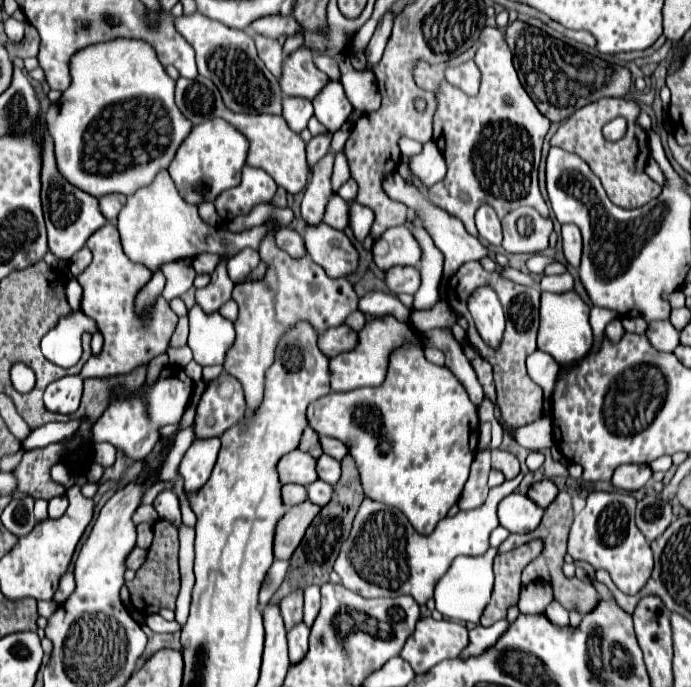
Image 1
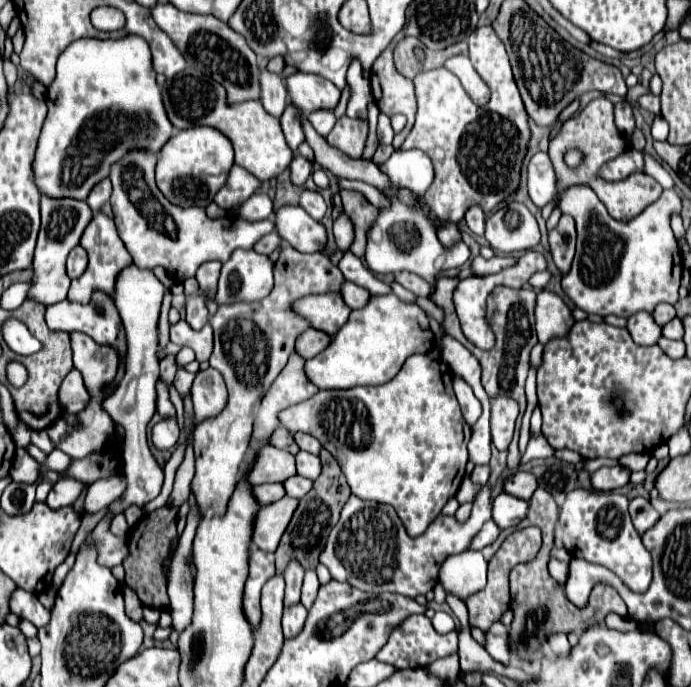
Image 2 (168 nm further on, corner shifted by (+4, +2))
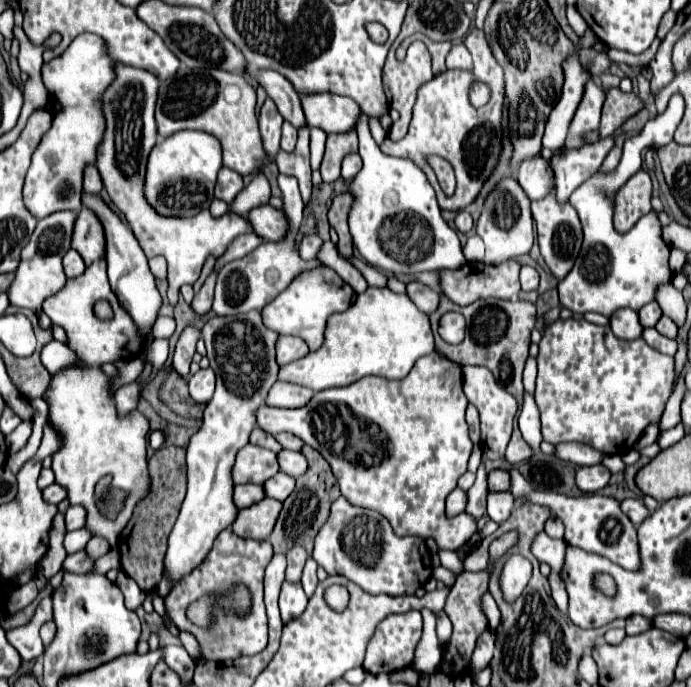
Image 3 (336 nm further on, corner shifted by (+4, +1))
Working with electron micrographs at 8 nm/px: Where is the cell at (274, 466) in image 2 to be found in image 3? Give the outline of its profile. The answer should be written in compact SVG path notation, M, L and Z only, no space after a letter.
M244 445L236 453L236 463L232 467L232 481L234 483L262 485L264 479L270 479L276 473L278 473L276 453L256 447L256 445Z

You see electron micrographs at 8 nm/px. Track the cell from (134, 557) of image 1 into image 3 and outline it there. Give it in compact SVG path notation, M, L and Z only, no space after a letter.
M78 551L74 555L68 555L62 563L62 571L64 573L86 573L88 569L92 569L92 559L88 559L86 551Z

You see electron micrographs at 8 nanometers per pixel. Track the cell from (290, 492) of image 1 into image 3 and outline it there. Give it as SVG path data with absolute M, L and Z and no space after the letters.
M234 485L234 503L238 509L250 507L252 503L258 503L260 499L264 499L264 489L262 485Z

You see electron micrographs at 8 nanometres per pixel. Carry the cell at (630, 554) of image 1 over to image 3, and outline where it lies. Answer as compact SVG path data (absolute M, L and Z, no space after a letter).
M514 467L509 470L511 476L510 492L516 497L526 497L532 504L548 505L552 515L562 519L566 525L564 541L568 545L598 553L608 557L610 561L618 563L628 571L640 569L640 553L636 541L636 527L634 523L620 511L620 503L612 497L602 495L580 495L580 497L566 497L553 491L534 491L530 483Z

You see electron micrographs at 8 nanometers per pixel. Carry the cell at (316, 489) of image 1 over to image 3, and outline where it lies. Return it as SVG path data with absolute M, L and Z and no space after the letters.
M276 473L272 479L264 481L264 493L266 497L270 499L278 499L278 501L284 501L290 493L292 493L292 487L294 487L294 477L290 475L284 475L284 473Z

